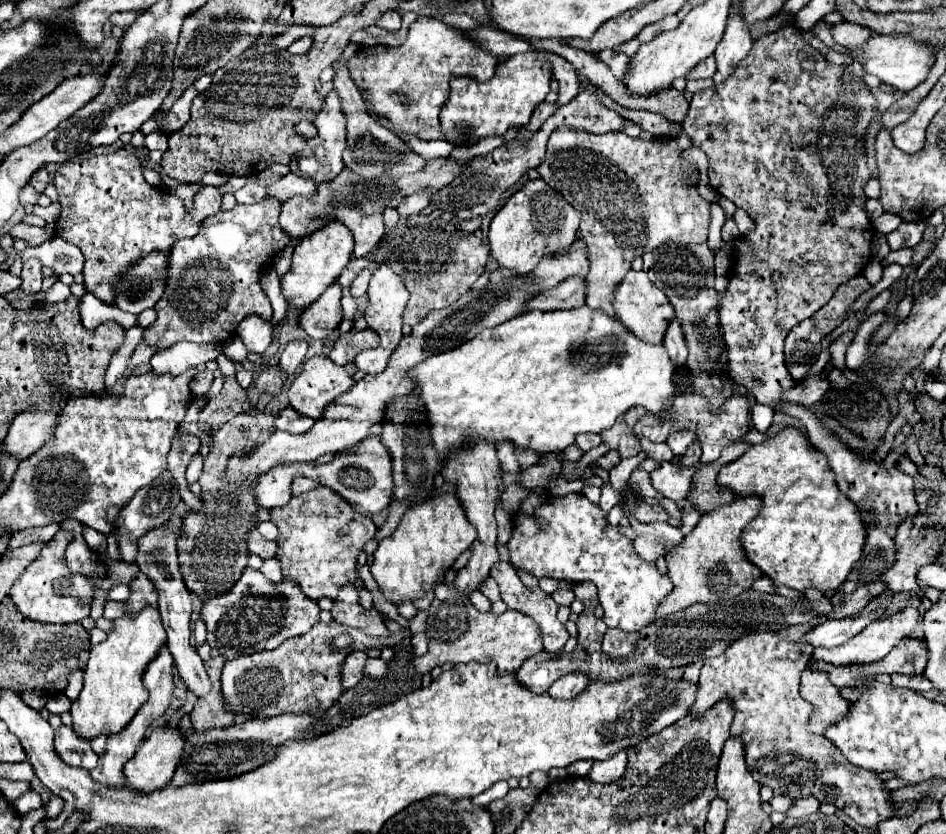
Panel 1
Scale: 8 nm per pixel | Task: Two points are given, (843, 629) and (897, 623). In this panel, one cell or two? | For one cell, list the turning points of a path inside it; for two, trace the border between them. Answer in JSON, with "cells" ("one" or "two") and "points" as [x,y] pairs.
{"cells":"two","points":[[835,647],[850,641],[852,636],[858,635],[868,624],[874,623],[874,620],[883,619],[888,614]]}

